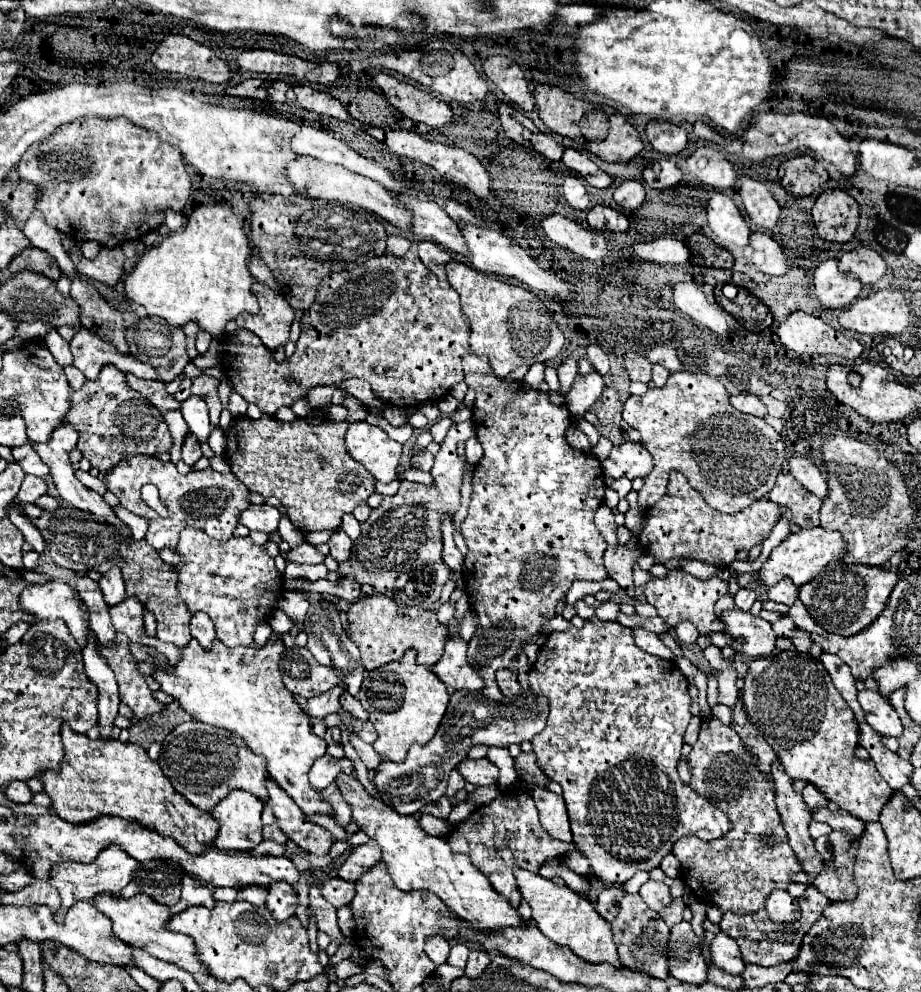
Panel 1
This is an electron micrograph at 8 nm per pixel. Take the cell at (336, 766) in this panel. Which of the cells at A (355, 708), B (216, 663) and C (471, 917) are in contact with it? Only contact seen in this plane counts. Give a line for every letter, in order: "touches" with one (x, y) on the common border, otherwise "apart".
A: apart
B: touches (309, 773)
C: touches (344, 773)

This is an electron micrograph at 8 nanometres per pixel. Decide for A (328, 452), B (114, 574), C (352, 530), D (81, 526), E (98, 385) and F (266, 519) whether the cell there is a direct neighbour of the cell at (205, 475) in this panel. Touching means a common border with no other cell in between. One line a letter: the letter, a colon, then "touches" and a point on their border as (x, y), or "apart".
A: touches (240, 481)
B: apart
C: apart
D: touches (150, 544)
E: touches (128, 456)
F: touches (240, 512)

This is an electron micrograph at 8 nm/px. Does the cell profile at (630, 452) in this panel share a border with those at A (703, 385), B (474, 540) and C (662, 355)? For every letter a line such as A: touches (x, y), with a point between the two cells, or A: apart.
A: touches (650, 455)
B: touches (602, 470)
C: apart

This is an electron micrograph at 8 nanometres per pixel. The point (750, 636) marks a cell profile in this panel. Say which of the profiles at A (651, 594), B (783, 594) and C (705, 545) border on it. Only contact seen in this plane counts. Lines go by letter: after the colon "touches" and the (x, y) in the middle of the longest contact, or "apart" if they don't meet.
A: touches (722, 623)
B: apart
C: apart

